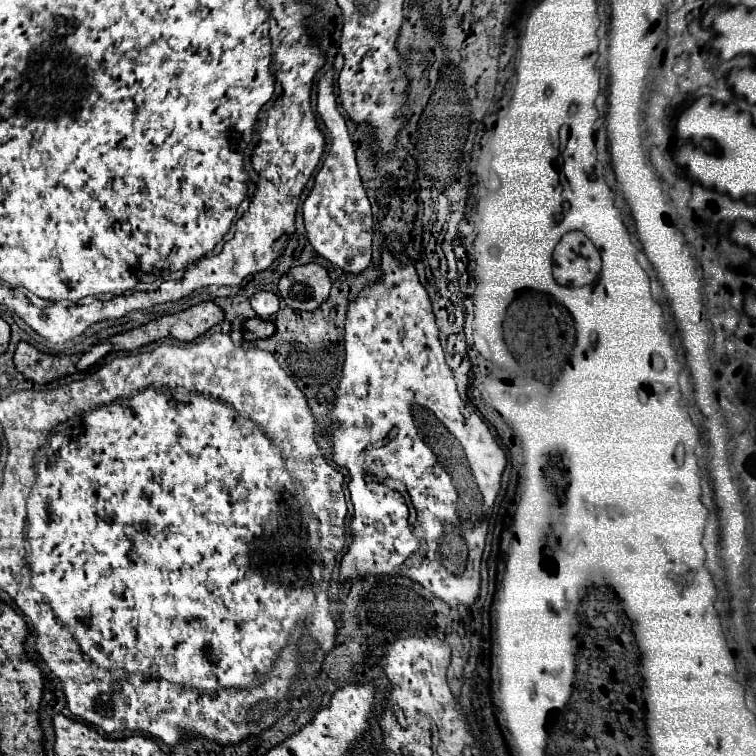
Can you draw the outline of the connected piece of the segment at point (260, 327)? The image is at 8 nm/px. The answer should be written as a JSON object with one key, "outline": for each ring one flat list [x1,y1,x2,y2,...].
{"outline":[[253,317,253,319,247,319,243,323,243,339,247,341,255,341,255,339,265,339,265,337,271,337,275,333,275,325,271,321,263,321,259,317]]}

